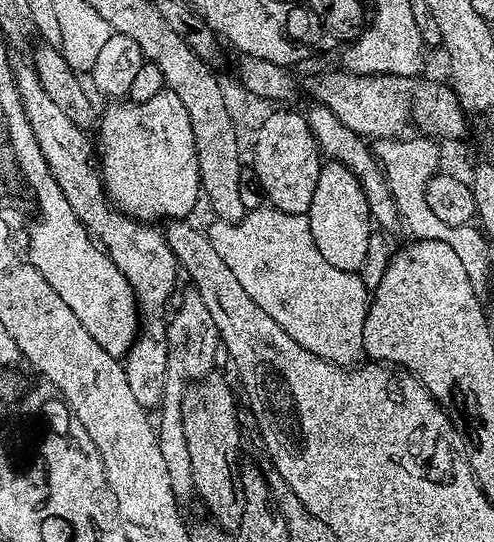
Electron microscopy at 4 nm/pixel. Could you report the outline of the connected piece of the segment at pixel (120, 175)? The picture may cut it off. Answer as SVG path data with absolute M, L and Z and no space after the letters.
M163 89L160 93L156 93L156 97L148 97L148 101L137 105L129 105L130 107L114 107L110 112L103 114L100 119L100 130L98 139L96 135L96 155L100 160L100 170L102 173L102 183L106 187L106 197L126 215L131 215L133 219L141 219L143 223L153 224L154 219L162 219L161 221L182 221L187 218L186 215L194 206L197 205L198 199L200 203L200 192L202 189L202 178L198 172L198 154L196 153L196 141L192 137L192 121L188 121L188 109L184 109L184 101L180 101L180 97L176 97L176 93L169 89Z

